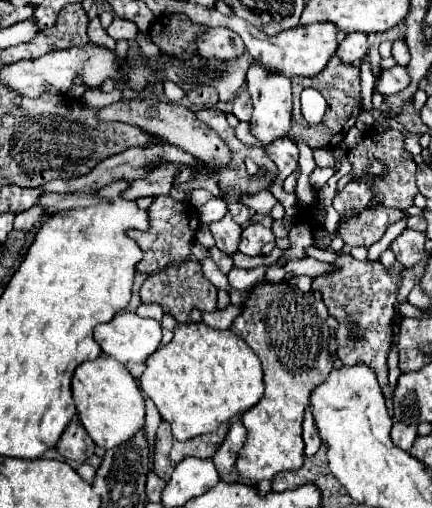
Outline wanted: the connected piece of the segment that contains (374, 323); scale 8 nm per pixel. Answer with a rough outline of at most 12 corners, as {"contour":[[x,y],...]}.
{"contour":[[339,256],[313,278],[337,358],[387,384],[401,264]]}

